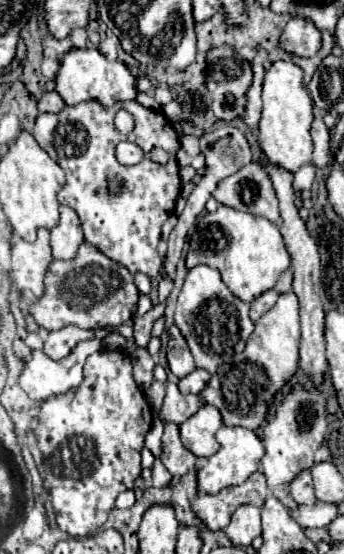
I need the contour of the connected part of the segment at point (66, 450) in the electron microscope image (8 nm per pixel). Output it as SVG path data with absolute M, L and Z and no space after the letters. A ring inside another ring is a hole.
M100 350L88 356L84 364L84 380L72 392L54 396L38 406L38 448L42 452L40 472L50 482L50 498L56 512L58 526L70 536L82 538L94 534L114 508L120 492L130 490L140 476L140 450L144 436L152 424L152 410L144 398L142 388L132 378L132 364L126 352Z

